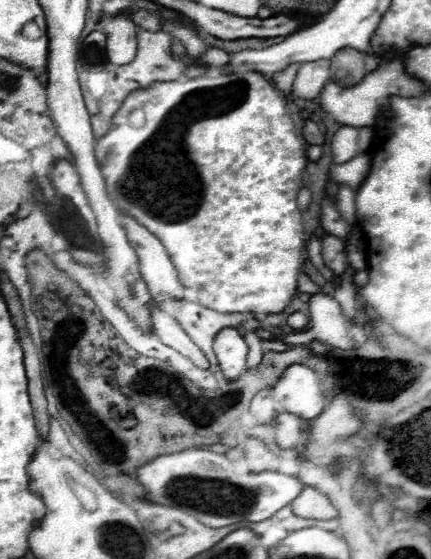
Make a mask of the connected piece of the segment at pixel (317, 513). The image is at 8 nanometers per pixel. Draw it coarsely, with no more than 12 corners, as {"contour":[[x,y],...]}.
{"contour":[[305,488],[291,508],[301,518],[329,520],[335,506],[315,488]]}

